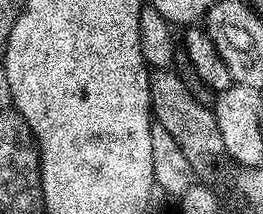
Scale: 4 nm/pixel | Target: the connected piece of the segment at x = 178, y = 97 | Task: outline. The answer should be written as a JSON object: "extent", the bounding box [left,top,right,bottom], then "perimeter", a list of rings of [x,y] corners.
{"extent":[148,70,225,170],"perimeter":[[[156,70],[148,77],[150,82],[150,102],[155,123],[166,126],[166,131],[174,137],[174,142],[186,154],[186,162],[190,162],[193,170],[208,168],[219,156],[225,155],[222,134],[218,130],[216,113],[209,105],[198,102],[185,83],[173,70]]]}

